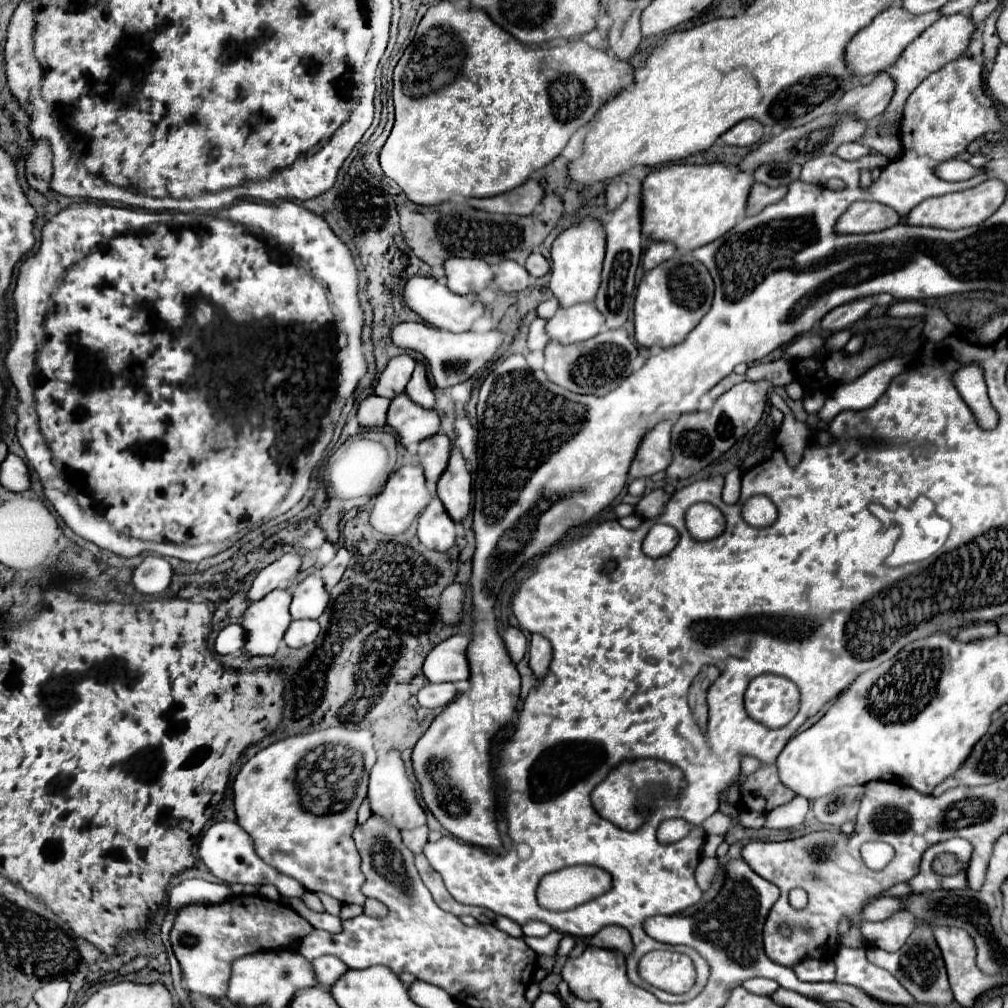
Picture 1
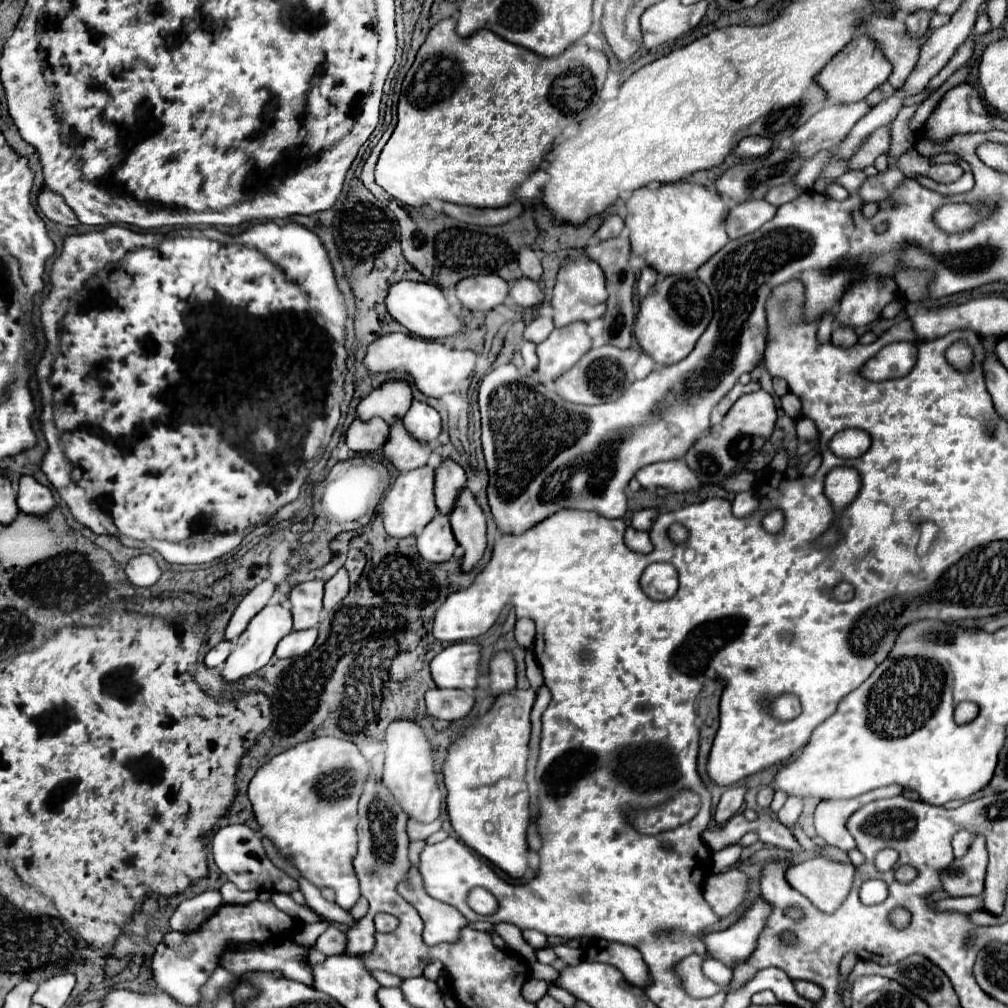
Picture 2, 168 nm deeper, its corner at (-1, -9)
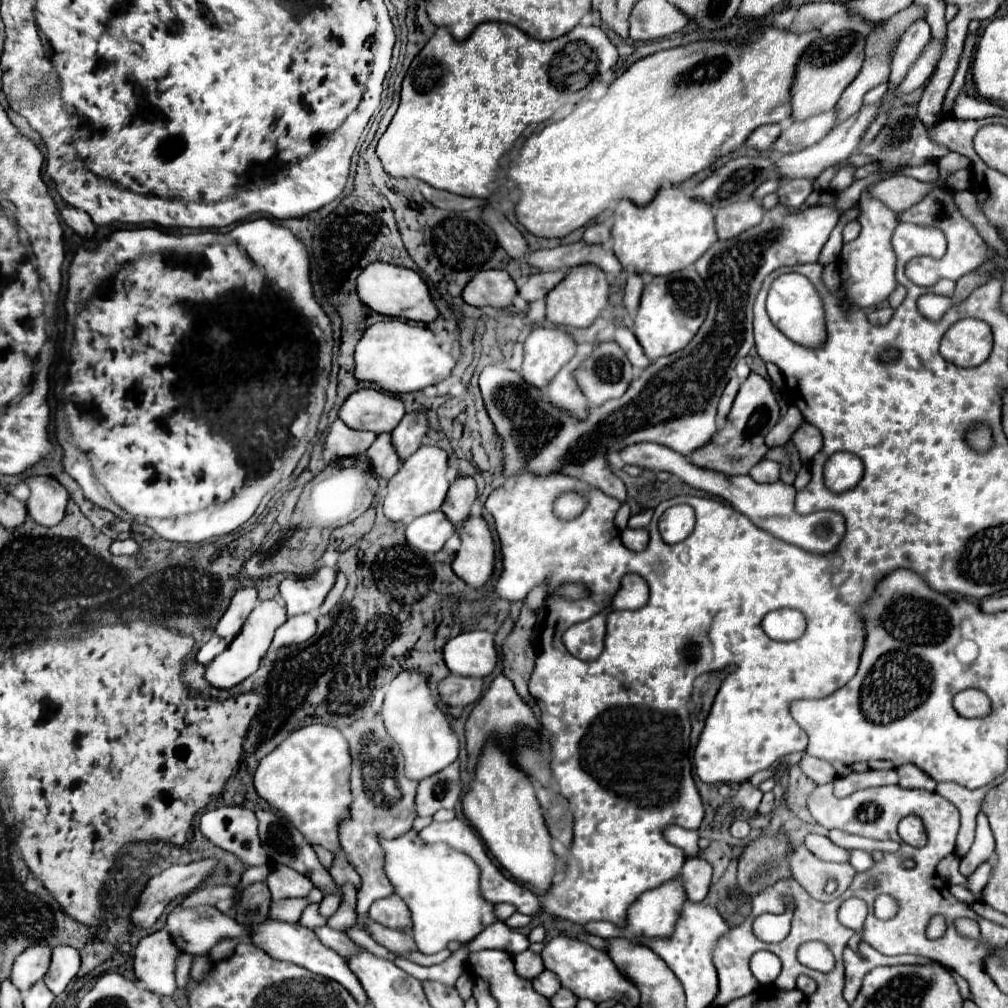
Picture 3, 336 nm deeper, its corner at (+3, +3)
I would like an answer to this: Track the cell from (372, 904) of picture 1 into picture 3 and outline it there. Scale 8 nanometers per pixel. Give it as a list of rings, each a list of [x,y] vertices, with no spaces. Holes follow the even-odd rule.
[[[397,895],[375,901],[369,909],[369,917],[391,929],[411,927],[411,911],[403,903],[403,899]]]

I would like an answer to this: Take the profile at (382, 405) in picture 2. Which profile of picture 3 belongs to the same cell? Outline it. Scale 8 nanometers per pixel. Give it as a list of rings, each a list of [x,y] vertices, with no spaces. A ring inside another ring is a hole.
[[[371,387],[351,393],[339,409],[339,419],[351,429],[369,429],[377,435],[393,431],[403,415],[405,405],[397,395]]]

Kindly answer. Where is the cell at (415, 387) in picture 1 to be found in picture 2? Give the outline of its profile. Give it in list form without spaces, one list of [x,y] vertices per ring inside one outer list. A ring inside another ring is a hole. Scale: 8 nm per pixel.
[[[413,401],[407,417],[403,417],[403,425],[411,437],[425,443],[433,443],[441,433],[439,413],[421,401]]]

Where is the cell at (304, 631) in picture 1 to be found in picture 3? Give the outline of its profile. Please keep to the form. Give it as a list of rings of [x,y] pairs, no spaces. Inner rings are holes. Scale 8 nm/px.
[[[295,615],[295,617],[287,619],[285,625],[275,631],[275,639],[271,645],[273,645],[273,649],[297,645],[297,643],[311,639],[315,635],[315,631],[317,631],[317,621],[313,615]]]

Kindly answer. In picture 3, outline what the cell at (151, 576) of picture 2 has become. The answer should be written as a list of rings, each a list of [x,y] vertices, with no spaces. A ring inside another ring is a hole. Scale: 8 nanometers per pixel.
[[[133,539],[113,541],[113,543],[111,543],[111,553],[113,553],[113,555],[129,555],[129,557],[133,557],[133,555],[139,553],[139,549],[141,549],[139,543],[133,541]]]

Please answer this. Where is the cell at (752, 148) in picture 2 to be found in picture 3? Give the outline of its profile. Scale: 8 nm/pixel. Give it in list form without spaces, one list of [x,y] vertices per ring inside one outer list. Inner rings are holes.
[[[761,125],[759,129],[755,129],[755,133],[751,133],[751,137],[747,137],[745,145],[757,151],[767,151],[779,137],[779,133],[781,133],[779,125]]]

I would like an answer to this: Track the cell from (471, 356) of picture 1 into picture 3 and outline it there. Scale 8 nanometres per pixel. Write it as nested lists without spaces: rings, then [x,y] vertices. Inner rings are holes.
[[[385,319],[365,329],[355,349],[355,377],[373,381],[389,393],[411,393],[447,379],[457,359],[443,351],[427,327],[409,325],[399,319]]]

